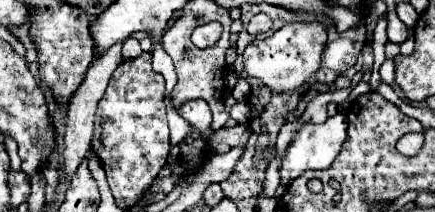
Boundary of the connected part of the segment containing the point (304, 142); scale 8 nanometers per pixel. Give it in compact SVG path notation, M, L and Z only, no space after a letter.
M336 113L334 117L328 117L322 125L314 125L314 123L302 125L302 129L298 131L296 139L288 145L286 155L282 159L282 165L280 165L282 185L288 185L306 169L328 169L332 165L332 161L336 159L336 155L340 153L344 141L348 139L346 129L348 129L348 123L346 123L344 113Z

